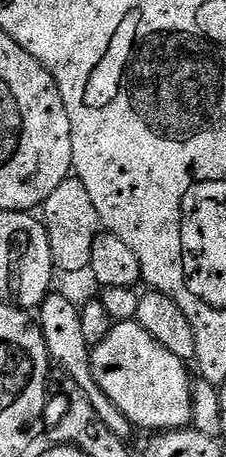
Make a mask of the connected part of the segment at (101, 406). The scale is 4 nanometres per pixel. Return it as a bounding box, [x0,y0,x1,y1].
[36,293,136,440]

